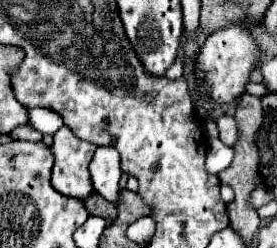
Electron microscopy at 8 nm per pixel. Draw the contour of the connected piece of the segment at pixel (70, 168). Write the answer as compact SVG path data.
M67 126L55 132L51 146L51 152L55 154L51 184L57 192L79 200L85 200L95 192L89 174L89 162L95 148L97 144L77 138Z

